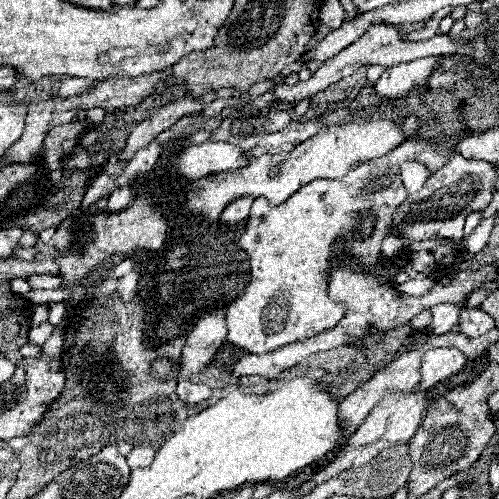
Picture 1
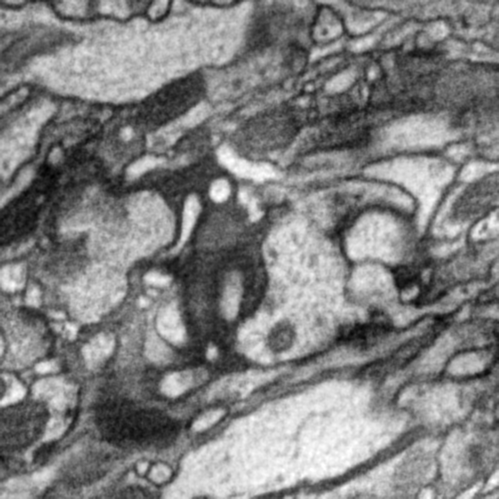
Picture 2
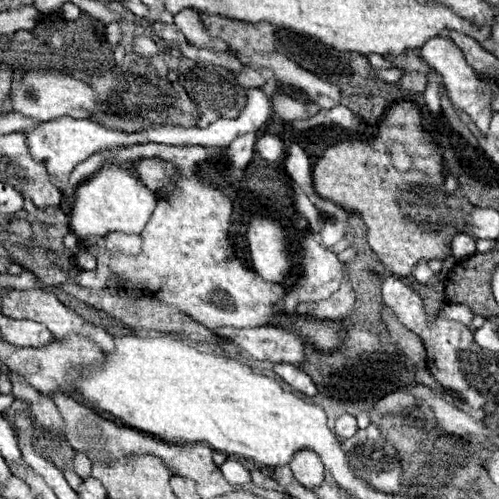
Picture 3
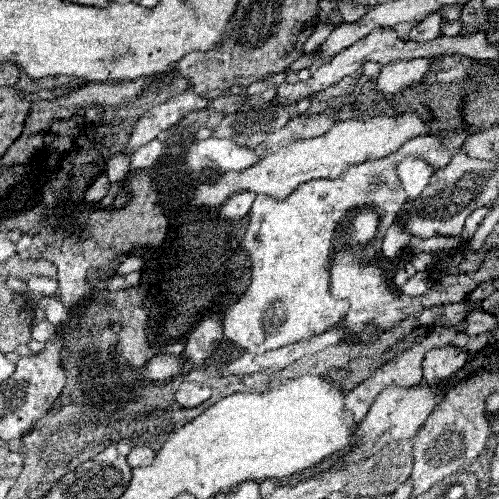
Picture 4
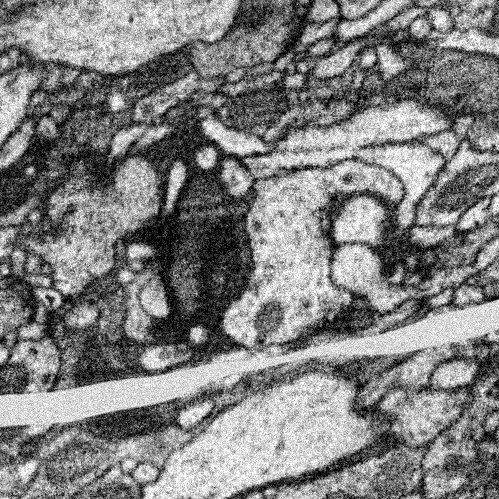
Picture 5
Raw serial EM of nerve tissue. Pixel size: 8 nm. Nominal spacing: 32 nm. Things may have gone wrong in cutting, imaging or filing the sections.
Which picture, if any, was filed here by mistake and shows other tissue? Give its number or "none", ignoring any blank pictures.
none

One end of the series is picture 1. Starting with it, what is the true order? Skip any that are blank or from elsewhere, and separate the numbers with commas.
1, 4, 5, 2, 3

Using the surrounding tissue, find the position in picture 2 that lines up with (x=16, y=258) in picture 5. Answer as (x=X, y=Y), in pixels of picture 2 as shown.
(x=30, y=289)

